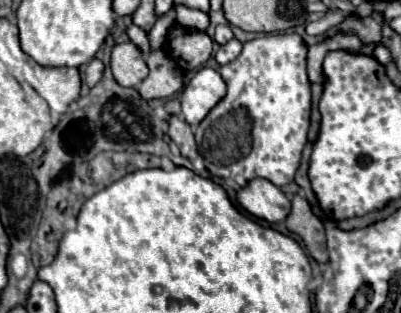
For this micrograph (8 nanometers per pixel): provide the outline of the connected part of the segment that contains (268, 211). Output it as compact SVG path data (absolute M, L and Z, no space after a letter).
M251 179L239 193L237 193L239 205L255 215L257 219L265 219L269 223L279 223L283 221L289 211L291 203L283 195L279 187L275 187L267 179Z

